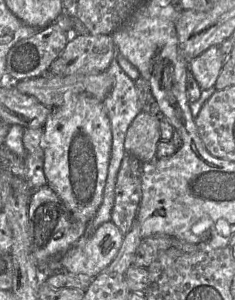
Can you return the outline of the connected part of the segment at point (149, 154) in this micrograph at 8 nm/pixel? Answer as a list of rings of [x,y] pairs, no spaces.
[[[141,110],[127,130],[124,142],[126,154],[136,157],[144,165],[152,164],[157,159],[160,136],[160,117]]]

